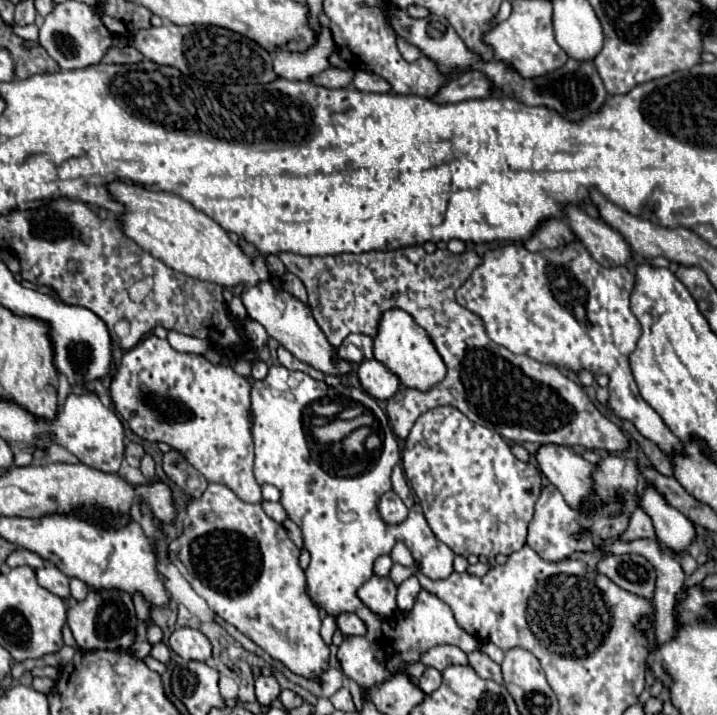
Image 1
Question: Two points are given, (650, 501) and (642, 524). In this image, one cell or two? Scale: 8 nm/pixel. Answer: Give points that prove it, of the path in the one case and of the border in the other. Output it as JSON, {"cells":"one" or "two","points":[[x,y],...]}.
{"cells":"two","points":[[637,506],[641,506],[642,508],[644,508],[646,514],[648,514],[648,516],[650,516],[650,518],[652,519],[656,531],[656,539]]}

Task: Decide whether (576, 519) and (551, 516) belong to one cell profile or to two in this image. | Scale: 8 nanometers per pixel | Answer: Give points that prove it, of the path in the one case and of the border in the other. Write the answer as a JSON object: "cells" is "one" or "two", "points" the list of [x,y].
{"cells":"one","points":[[564,513]]}

